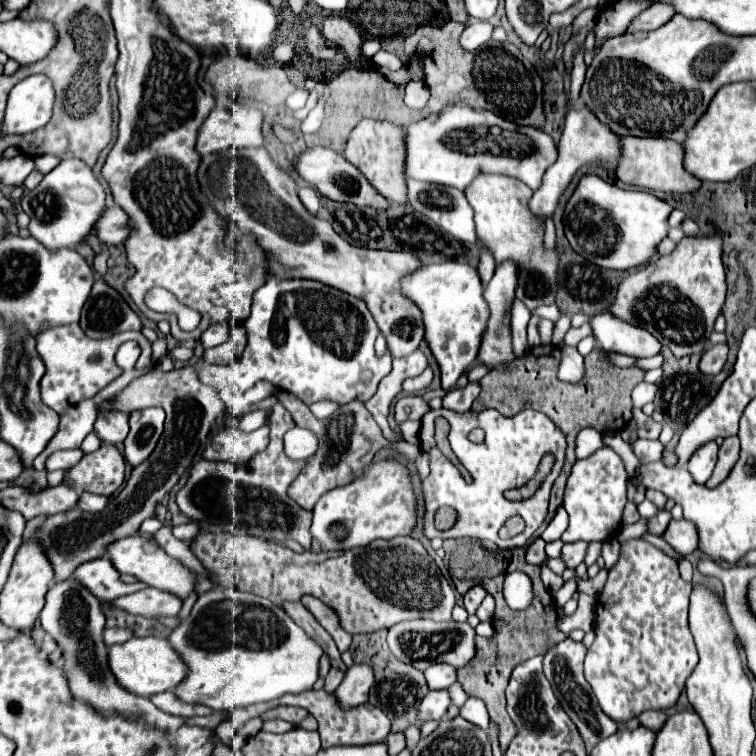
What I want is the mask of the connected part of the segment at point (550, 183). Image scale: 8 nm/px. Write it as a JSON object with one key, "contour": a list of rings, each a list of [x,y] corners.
{"contour":[[[577,106],[571,108],[565,120],[565,130],[559,142],[559,158],[557,162],[549,168],[549,172],[545,172],[545,180],[541,184],[539,190],[533,192],[531,200],[529,200],[529,210],[533,214],[543,214],[543,216],[551,216],[559,196],[565,192],[565,188],[569,186],[569,182],[573,180],[575,172],[581,166],[587,164],[601,164],[601,166],[613,166],[617,162],[617,156],[621,156],[621,146],[619,146],[619,136],[609,132],[609,128],[605,128],[605,124],[601,124],[585,106]]]}

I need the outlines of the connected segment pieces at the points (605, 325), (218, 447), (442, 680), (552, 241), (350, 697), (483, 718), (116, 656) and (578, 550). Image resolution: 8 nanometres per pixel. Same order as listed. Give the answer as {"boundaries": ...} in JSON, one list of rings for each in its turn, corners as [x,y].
{"boundaries":[[[[607,314],[593,316],[591,330],[605,352],[617,352],[635,358],[647,358],[661,352],[661,342],[653,334]]],[[[227,416],[227,426],[223,426],[211,438],[203,452],[203,458],[245,464],[245,460],[265,450],[267,444],[269,444],[269,424],[253,432],[239,432],[237,420],[233,416]]],[[[433,664],[423,674],[425,674],[429,690],[445,690],[457,680],[455,668],[449,666],[449,664]]],[[[551,217],[545,221],[544,246],[546,249],[554,249],[556,245],[556,227]]],[[[357,664],[357,666],[347,668],[343,682],[339,684],[339,688],[333,694],[339,702],[339,706],[343,710],[349,710],[349,708],[355,708],[355,706],[367,702],[367,694],[369,694],[371,686],[373,686],[371,666]]],[[[469,696],[467,702],[461,706],[459,716],[463,716],[465,720],[473,722],[475,726],[479,726],[479,728],[483,728],[483,730],[487,730],[487,726],[489,726],[489,714],[487,714],[487,708],[485,708],[485,704],[483,704],[479,698]]],[[[131,638],[123,644],[109,646],[107,652],[109,668],[115,674],[119,686],[123,686],[127,692],[135,696],[153,696],[157,692],[173,690],[175,684],[179,684],[185,678],[185,664],[179,660],[177,652],[169,648],[169,642],[165,638]]],[[[571,542],[563,546],[559,558],[565,562],[567,568],[577,568],[585,560],[585,550],[587,550],[587,542]]]]}

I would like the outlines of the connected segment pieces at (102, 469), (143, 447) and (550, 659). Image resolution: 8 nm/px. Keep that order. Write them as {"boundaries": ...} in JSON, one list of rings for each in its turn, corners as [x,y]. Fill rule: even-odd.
{"boundaries":[[[[103,444],[103,448],[85,454],[83,460],[67,472],[67,480],[77,492],[93,492],[111,496],[125,480],[125,458],[115,446]]],[[[137,410],[131,414],[131,432],[125,440],[125,458],[131,466],[139,466],[153,452],[163,432],[163,420],[163,410]]],[[[565,638],[563,642],[559,642],[555,648],[551,648],[545,654],[543,666],[545,666],[545,676],[551,682],[557,700],[561,702],[567,716],[575,722],[579,734],[583,736],[583,740],[587,744],[587,752],[591,752],[599,740],[617,732],[617,724],[601,710],[597,698],[593,696],[593,690],[589,688],[587,680],[583,678],[583,660],[585,660],[585,646],[581,642],[573,642],[571,638]]]]}

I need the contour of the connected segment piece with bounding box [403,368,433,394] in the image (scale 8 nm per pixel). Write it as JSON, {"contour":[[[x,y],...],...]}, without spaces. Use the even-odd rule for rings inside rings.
{"contour":[[[427,368],[421,376],[417,376],[417,378],[407,378],[403,382],[403,390],[405,390],[405,392],[415,392],[415,394],[419,394],[421,390],[425,390],[425,388],[431,384],[431,378],[433,378],[433,372],[431,372],[431,368]]]}

